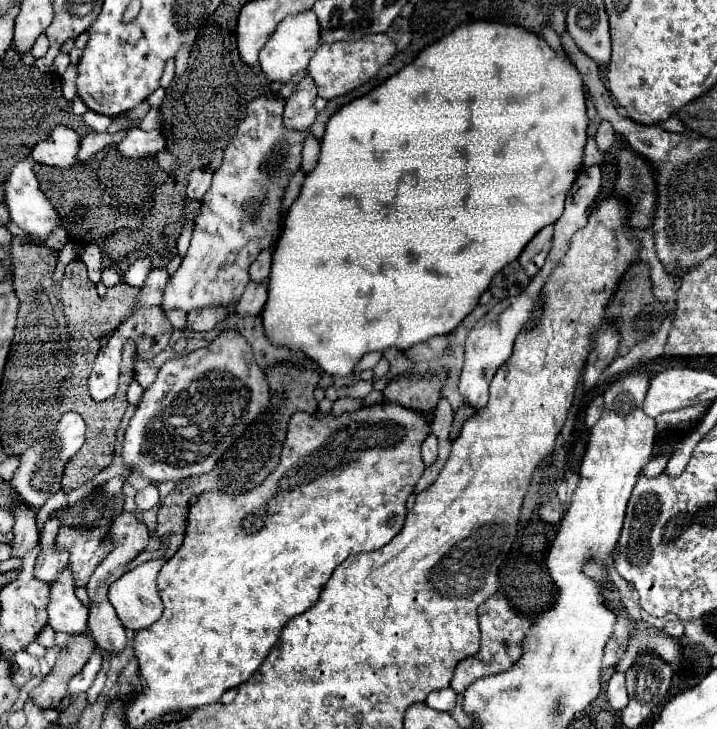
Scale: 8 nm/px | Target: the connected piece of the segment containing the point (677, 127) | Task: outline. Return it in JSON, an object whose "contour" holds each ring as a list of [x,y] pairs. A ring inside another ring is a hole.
{"contour":[[[670,116],[668,120],[664,120],[664,122],[660,122],[658,126],[662,126],[662,128],[666,128],[668,132],[674,132],[674,134],[684,134],[686,132],[686,128],[684,128],[684,124],[676,118],[676,116]]]}

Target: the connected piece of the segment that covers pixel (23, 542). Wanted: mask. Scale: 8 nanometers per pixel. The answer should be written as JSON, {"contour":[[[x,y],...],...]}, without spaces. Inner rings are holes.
{"contour":[[[28,506],[14,508],[14,540],[12,540],[12,558],[24,558],[24,554],[32,552],[38,544],[38,526],[36,526],[36,510]]]}

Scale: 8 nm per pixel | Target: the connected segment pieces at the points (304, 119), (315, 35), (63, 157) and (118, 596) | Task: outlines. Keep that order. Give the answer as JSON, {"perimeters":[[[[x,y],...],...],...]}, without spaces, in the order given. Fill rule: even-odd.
{"perimeters":[[[[306,74],[294,88],[292,96],[286,100],[284,106],[284,126],[288,130],[300,130],[310,134],[310,128],[316,120],[314,100],[318,96],[318,86]]],[[[312,10],[302,12],[302,14],[294,14],[294,16],[286,16],[278,24],[274,34],[268,38],[264,48],[260,50],[260,66],[270,80],[286,84],[298,72],[306,70],[306,66],[318,46],[320,46],[320,24],[318,24],[318,18]]],[[[54,128],[42,144],[36,144],[32,156],[36,162],[46,166],[68,168],[74,164],[80,150],[80,136],[70,128]]],[[[158,558],[158,560],[150,560],[138,568],[134,568],[132,572],[126,572],[120,580],[116,580],[112,586],[110,586],[110,602],[112,606],[116,608],[118,612],[118,618],[120,622],[124,624],[124,628],[128,630],[142,630],[142,628],[148,628],[152,626],[156,620],[160,620],[162,616],[162,598],[158,596],[158,588],[156,588],[156,578],[158,578],[158,572],[160,568],[164,566],[164,558]]]]}

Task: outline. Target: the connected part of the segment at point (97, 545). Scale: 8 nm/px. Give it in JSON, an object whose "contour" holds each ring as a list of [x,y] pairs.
{"contour":[[[102,518],[98,520],[98,526],[92,530],[86,530],[82,526],[78,528],[62,526],[60,528],[56,536],[56,544],[58,548],[70,554],[70,566],[72,566],[78,586],[86,586],[94,568],[104,560],[104,556],[108,556],[112,546],[102,540],[108,526],[110,522]]]}

